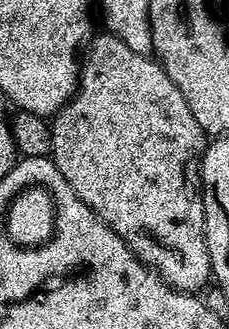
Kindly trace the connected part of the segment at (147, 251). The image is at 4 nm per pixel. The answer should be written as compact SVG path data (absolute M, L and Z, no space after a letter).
M96 36L89 41L77 92L53 117L52 159L68 186L76 190L79 198L108 227L124 238L126 245L154 269L168 287L177 292L197 293L212 280L202 197L202 155L208 147L208 137L200 122L192 118L184 94L176 90L172 78L168 78L157 59L132 50L132 46L115 36Z

